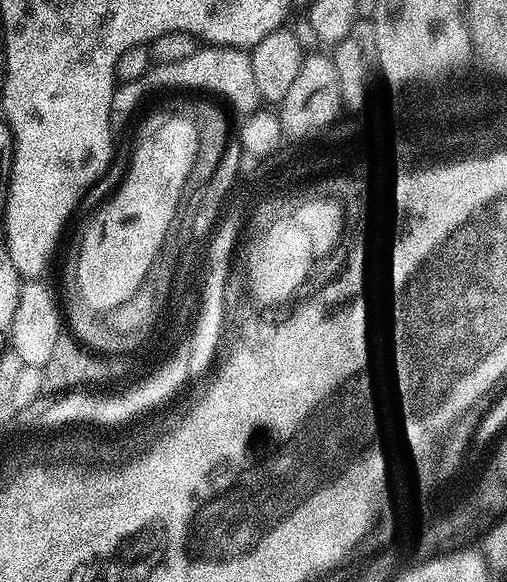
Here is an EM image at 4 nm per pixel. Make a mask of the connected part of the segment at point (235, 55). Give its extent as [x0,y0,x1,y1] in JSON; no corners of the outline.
[111,45,263,121]

